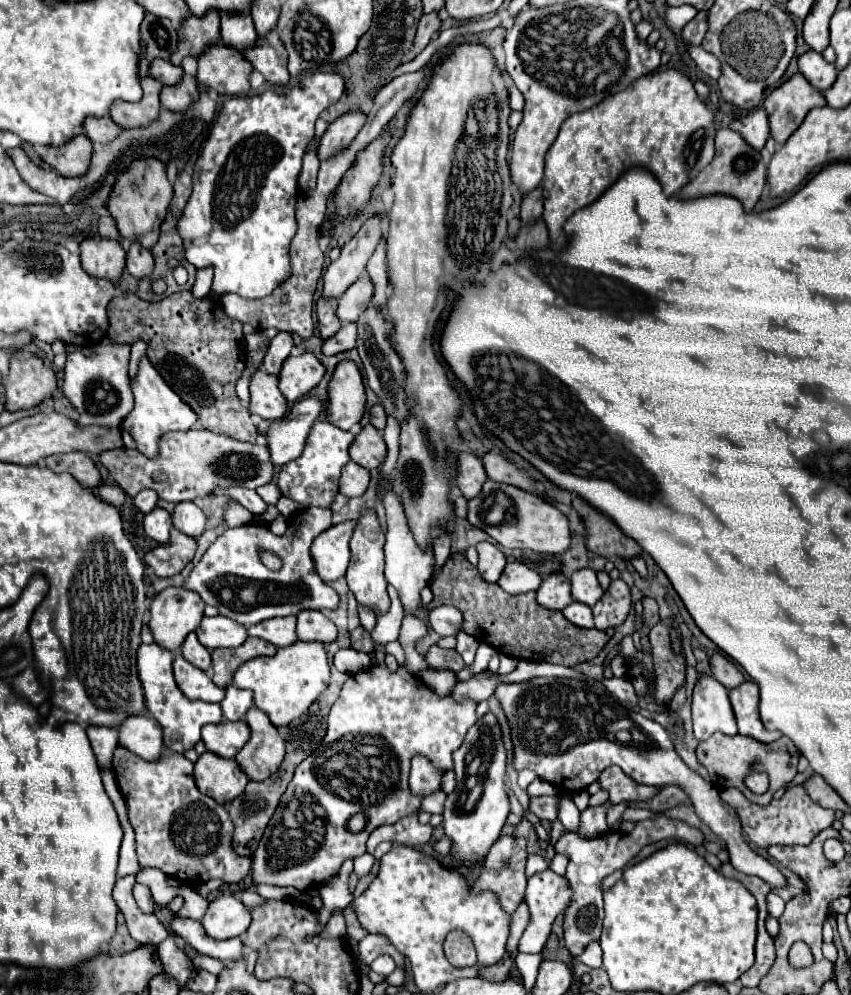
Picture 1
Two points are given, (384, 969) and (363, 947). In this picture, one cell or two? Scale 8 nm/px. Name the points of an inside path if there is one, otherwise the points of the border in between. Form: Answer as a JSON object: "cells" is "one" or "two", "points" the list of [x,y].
{"cells":"two","points":[[370,967],[370,964],[372,964],[372,962],[380,954],[385,953],[389,954],[395,960],[395,963],[398,966]]}

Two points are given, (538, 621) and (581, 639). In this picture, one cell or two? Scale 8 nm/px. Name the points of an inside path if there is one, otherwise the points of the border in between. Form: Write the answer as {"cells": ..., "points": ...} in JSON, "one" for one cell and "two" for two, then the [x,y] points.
{"cells":"one","points":[[564,633]]}

